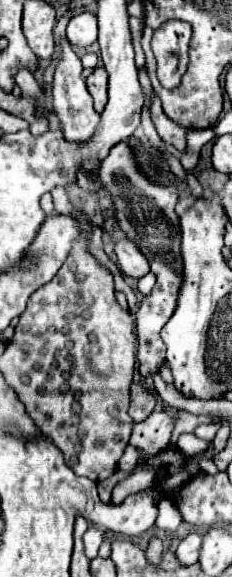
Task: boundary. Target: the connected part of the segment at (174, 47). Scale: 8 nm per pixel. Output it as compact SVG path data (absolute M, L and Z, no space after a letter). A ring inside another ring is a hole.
M184 21L164 23L152 37L152 51L158 61L158 79L162 87L176 89L188 67L188 43L192 27Z

